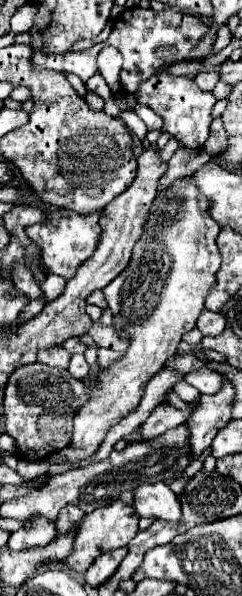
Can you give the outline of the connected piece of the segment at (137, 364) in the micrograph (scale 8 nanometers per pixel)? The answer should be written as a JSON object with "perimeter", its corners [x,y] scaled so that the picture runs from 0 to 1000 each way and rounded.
{"perimeter":[[[727,304],[686,320],[669,320],[669,327],[661,324],[645,327],[612,371],[595,378],[595,391],[554,411],[537,445],[430,485],[446,515],[471,525],[463,549],[479,555],[512,555],[537,562],[545,569],[537,582],[521,586],[521,596],[496,606],[446,612],[430,622],[397,629],[405,646],[397,653],[372,656],[372,673],[339,680],[306,696],[298,743],[273,753],[240,757],[231,767],[207,767],[198,777],[240,777],[240,767],[256,767],[264,777],[273,773],[298,777],[298,773],[388,763],[405,747],[430,740],[438,723],[463,713],[479,713],[521,693],[562,686],[570,673],[587,669],[603,643],[678,616],[686,602],[727,592],[736,576],[752,572],[752,562],[810,549],[810,535],[843,522],[843,505],[868,485],[893,478],[893,458],[909,451],[909,424],[893,418],[893,398],[901,398],[909,381],[884,367],[868,367],[851,347],[860,347],[851,331],[835,331],[818,317],[769,304]]]}

